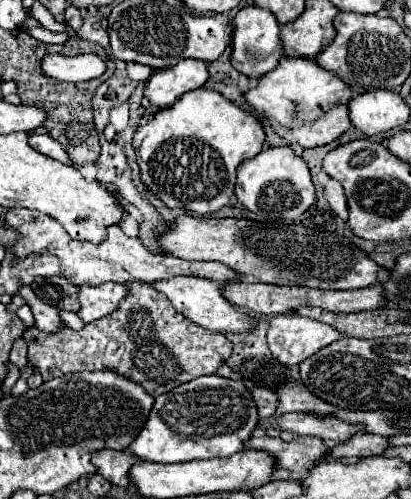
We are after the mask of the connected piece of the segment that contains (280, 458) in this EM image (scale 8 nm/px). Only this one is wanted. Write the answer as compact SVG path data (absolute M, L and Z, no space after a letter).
M251 436L245 442L245 448L265 450L275 458L275 470L271 474L271 480L301 480L313 466L321 462L319 458L327 452L323 440L313 436L299 436L291 442L273 436Z

